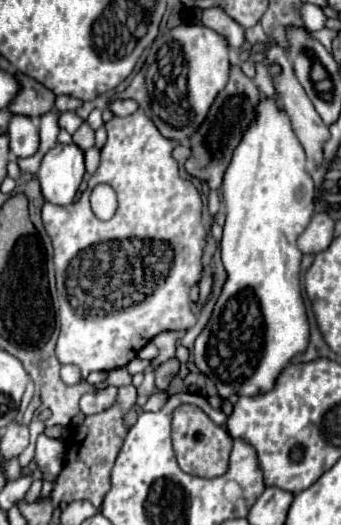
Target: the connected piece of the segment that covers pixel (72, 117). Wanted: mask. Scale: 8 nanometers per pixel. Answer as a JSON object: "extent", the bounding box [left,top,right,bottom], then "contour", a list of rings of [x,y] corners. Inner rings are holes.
{"extent":[58,111,82,133],"contour":[[[66,111],[66,113],[58,115],[58,125],[60,125],[62,129],[66,129],[68,133],[74,133],[74,131],[82,125],[82,119],[80,119],[74,111]]]}

